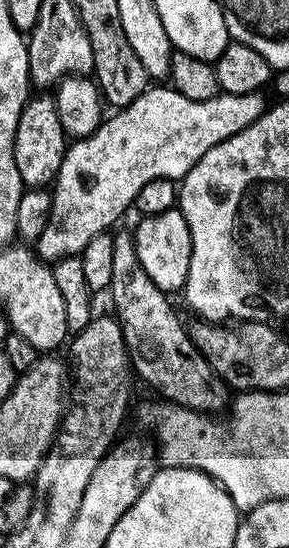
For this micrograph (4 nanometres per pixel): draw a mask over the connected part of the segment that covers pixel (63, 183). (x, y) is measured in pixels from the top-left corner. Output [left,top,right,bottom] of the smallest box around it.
[36,83,268,263]

